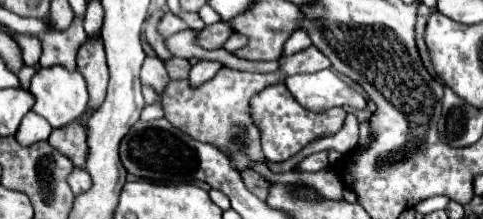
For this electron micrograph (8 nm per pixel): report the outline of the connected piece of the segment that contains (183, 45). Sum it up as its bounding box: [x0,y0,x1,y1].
[166,30,280,72]

